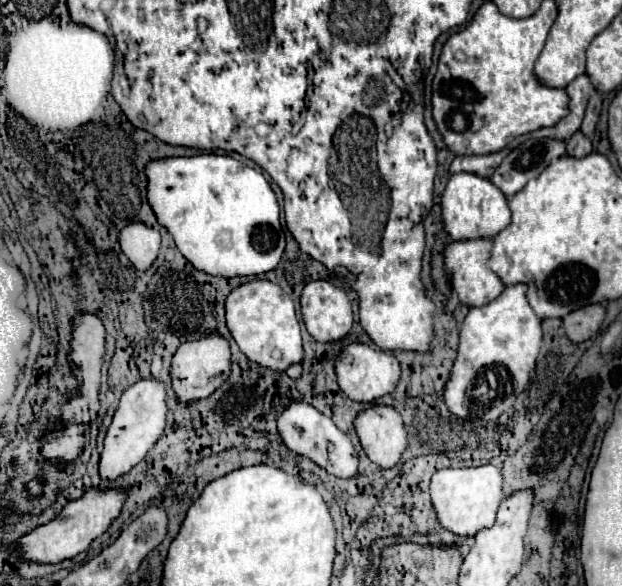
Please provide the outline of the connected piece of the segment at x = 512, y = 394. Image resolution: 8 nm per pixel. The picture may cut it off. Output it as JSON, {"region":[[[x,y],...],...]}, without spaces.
{"region":[[[507,286],[493,302],[471,308],[459,330],[455,362],[443,396],[449,412],[463,420],[497,422],[525,390],[541,348],[541,320],[527,306],[527,286]]]}

